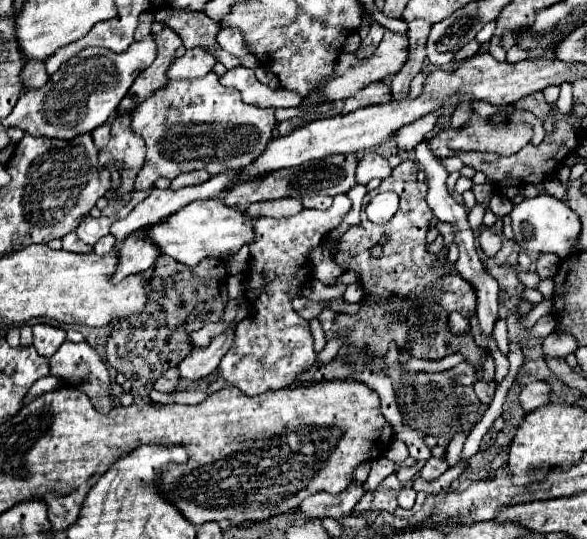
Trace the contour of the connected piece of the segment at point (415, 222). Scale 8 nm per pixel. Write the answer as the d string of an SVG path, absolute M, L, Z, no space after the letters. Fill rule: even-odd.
M403 161L392 170L390 177L382 180L381 185L365 197L363 205L367 205L373 195L393 191L399 195L399 209L395 217L385 225L373 225L365 217L365 211L361 211L361 223L351 227L343 235L341 251L333 257L345 271L357 271L365 291L361 299L363 307L357 315L323 311L319 315L319 321L325 329L327 339L333 339L341 331L349 329L345 341L349 341L357 349L367 349L369 357L383 357L389 343L395 341L399 349L405 345L413 353L413 357L419 359L439 361L451 353L463 353L469 363L481 369L481 359L491 353L479 349L471 333L455 335L447 325L451 311L459 311L465 317L475 313L475 291L463 277L459 277L455 269L449 277L441 277L443 269L449 265L447 261L443 267L433 267L435 261L445 255L445 249L439 255L433 255L425 249L425 233L429 229L429 221L433 219L433 211L425 201L427 183L417 181L417 173L417 163ZM387 181L391 181L391 185L387 185ZM383 235L389 235L387 243L381 245L383 255L373 257L369 249L379 245L383 241Z

